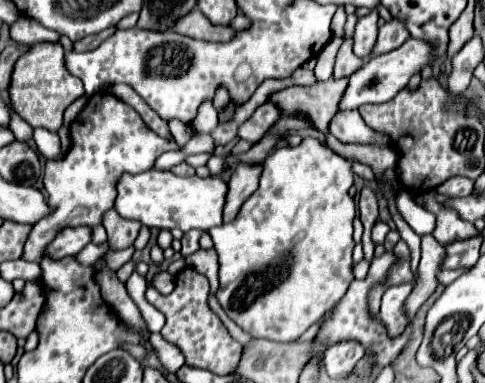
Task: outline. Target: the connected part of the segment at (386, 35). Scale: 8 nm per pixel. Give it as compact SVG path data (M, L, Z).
M392 18L390 22L386 22L386 24L378 30L378 42L376 42L376 50L372 52L372 56L384 54L384 52L388 52L388 50L398 48L408 36L410 36L410 32L406 30L404 20Z

